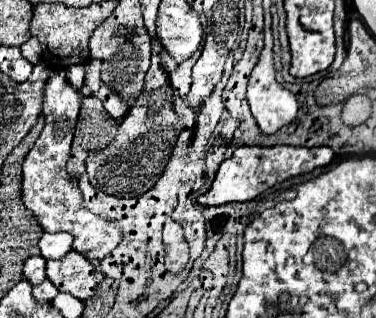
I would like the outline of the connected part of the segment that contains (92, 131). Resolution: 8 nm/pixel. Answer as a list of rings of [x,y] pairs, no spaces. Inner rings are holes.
[[[83,97],[75,139],[71,147],[71,159],[67,169],[73,177],[85,173],[85,159],[93,151],[105,149],[117,135],[117,121],[105,111],[97,97]]]

